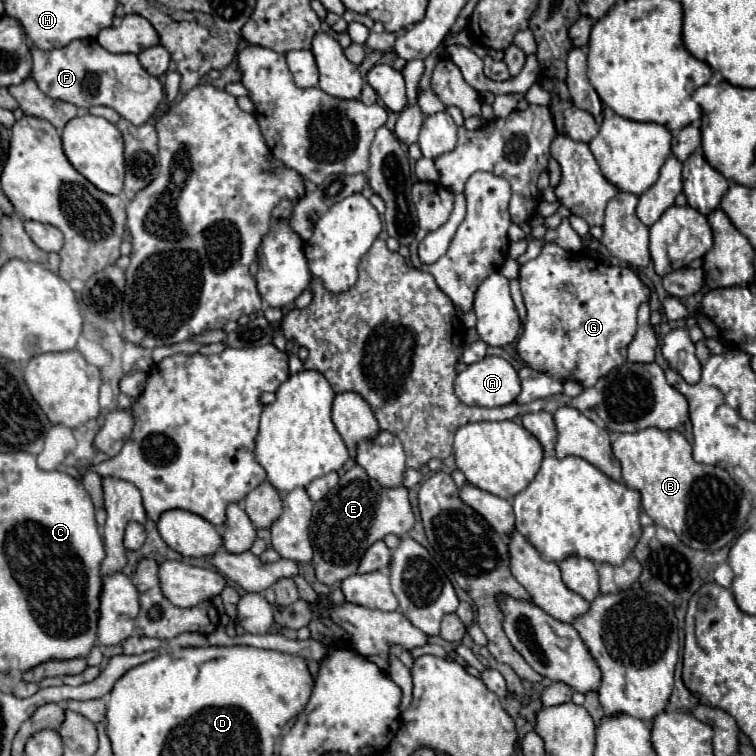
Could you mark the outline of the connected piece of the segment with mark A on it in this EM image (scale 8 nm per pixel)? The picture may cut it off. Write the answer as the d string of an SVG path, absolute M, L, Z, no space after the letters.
M484 356L480 362L470 364L466 370L458 372L454 380L456 396L468 406L506 406L512 404L520 392L520 378L512 364L500 356Z

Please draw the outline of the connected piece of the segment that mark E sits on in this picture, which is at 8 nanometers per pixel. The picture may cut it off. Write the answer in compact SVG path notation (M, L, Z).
M358 464L344 472L338 480L338 486L332 488L322 500L314 502L312 522L310 522L310 544L314 550L312 566L316 578L332 586L346 576L356 572L362 552L376 540L382 540L386 534L404 536L414 526L412 506L408 502L408 492L404 486L384 488L376 480L370 480Z

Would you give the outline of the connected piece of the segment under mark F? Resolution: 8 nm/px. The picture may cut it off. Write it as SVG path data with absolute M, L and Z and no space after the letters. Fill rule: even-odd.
M74 40L68 46L62 48L52 48L48 52L38 50L32 46L32 78L36 80L38 88L42 92L46 92L46 96L56 98L56 100L64 100L70 102L82 110L90 110L92 106L110 106L114 108L122 118L126 118L128 122L140 126L146 124L150 120L150 116L156 112L158 102L162 100L162 84L158 82L158 78L150 76L138 62L136 54L112 54L108 50L104 50L96 40ZM134 80L140 80L140 88L132 86Z

